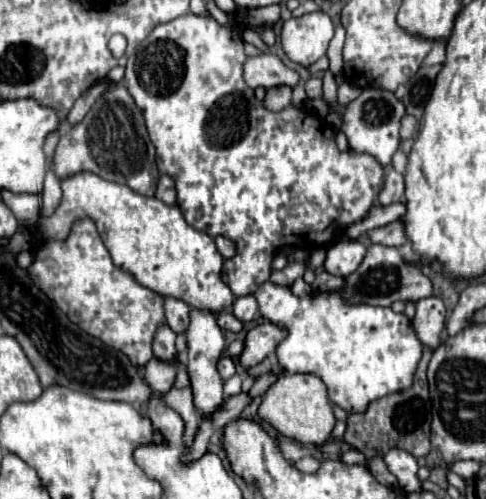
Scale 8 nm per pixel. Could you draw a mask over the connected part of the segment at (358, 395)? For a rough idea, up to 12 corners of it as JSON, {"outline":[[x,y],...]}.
{"outline":[[263,283],[287,373],[361,413],[411,387],[423,345],[405,313]]}

